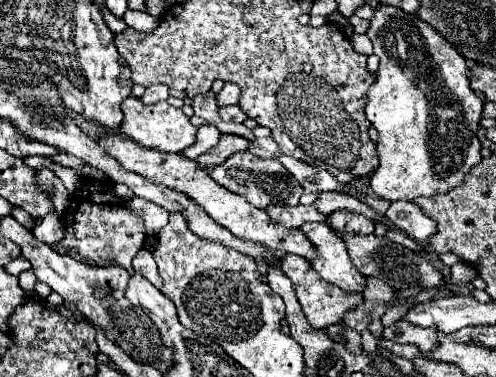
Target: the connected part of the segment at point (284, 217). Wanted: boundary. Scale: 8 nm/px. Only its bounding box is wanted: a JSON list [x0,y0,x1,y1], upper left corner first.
[265,205,327,229]

